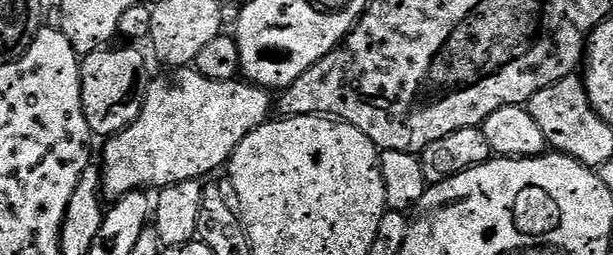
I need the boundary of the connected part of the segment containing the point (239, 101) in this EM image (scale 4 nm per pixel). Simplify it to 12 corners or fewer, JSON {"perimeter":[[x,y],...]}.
{"perimeter":[[193,69],[145,88],[105,140],[117,201],[229,164],[269,90]]}

